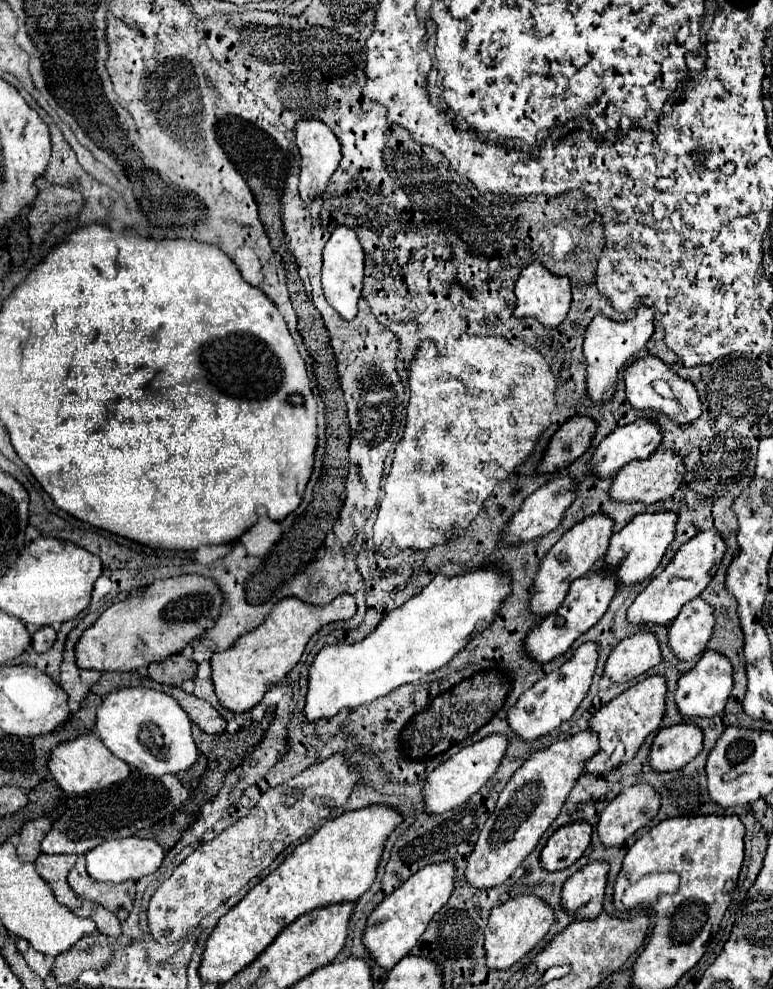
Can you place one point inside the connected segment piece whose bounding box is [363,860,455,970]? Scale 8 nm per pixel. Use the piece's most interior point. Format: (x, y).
(397, 923)

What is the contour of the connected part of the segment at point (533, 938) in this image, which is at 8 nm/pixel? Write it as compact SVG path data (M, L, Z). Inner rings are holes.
M533 894L515 896L509 902L493 908L491 916L489 916L487 930L485 930L487 966L497 968L497 970L511 968L517 960L527 956L537 946L537 942L549 932L553 922L555 922L553 908L545 900L541 900Z

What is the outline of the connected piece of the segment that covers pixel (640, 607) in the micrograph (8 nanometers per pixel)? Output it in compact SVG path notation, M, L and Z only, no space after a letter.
M703 530L697 536L693 536L687 544L679 548L679 552L673 556L673 560L667 564L667 568L651 580L651 584L635 598L635 602L629 606L627 616L629 622L655 622L655 624L669 624L677 618L683 604L697 598L705 586L713 580L713 574L717 572L717 566L721 564L723 556L727 552L727 544L717 534L717 530Z

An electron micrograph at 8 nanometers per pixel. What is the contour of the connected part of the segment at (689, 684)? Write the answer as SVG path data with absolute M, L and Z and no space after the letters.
M707 650L701 660L689 670L685 672L679 682L677 682L677 692L675 692L675 702L679 706L679 712L683 714L685 720L691 720L695 716L701 716L701 718L711 718L711 716L717 716L723 712L727 700L729 700L729 694L731 694L731 688L733 688L733 668L731 668L731 662L715 652L715 650Z

